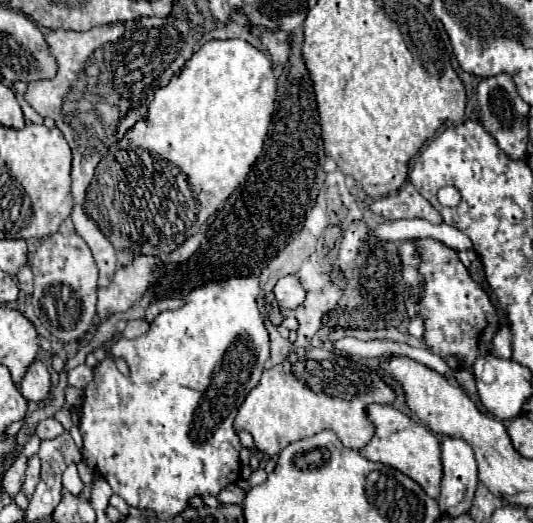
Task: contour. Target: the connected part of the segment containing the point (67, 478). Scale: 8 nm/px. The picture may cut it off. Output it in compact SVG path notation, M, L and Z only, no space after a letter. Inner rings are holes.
M75 463L67 465L67 469L63 471L63 487L67 487L73 495L79 495L81 493L83 483L81 483L81 479L77 475L77 465Z

